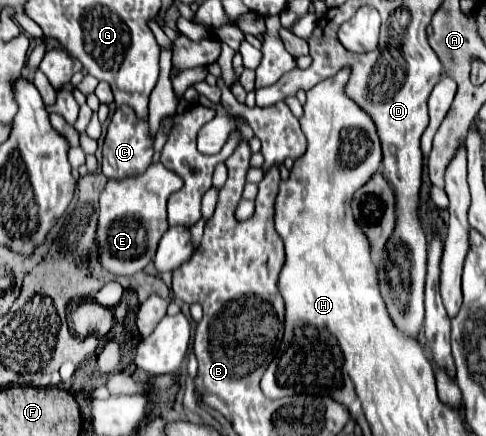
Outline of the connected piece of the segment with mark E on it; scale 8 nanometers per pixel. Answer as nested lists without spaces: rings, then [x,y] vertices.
[[[160,162],[150,164],[138,178],[110,180],[100,194],[100,214],[96,228],[98,260],[102,268],[118,276],[134,276],[154,258],[162,234],[168,230],[166,200],[182,188],[182,178]]]

